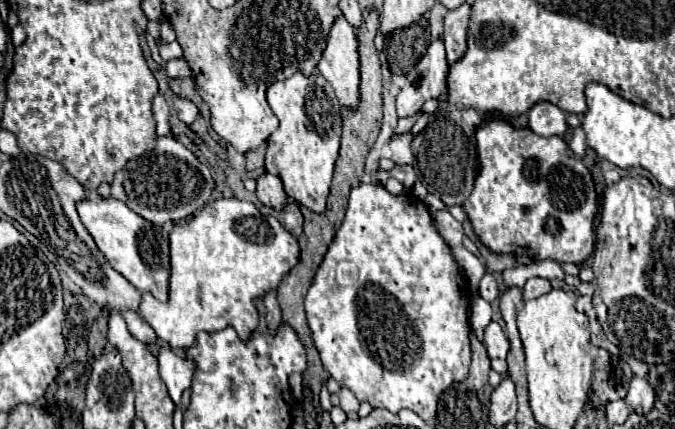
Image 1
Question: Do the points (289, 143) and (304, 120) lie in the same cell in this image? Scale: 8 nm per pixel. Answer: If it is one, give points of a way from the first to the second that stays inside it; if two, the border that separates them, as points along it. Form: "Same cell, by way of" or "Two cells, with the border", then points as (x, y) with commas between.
Same cell, by way of (285, 140), (290, 122)

